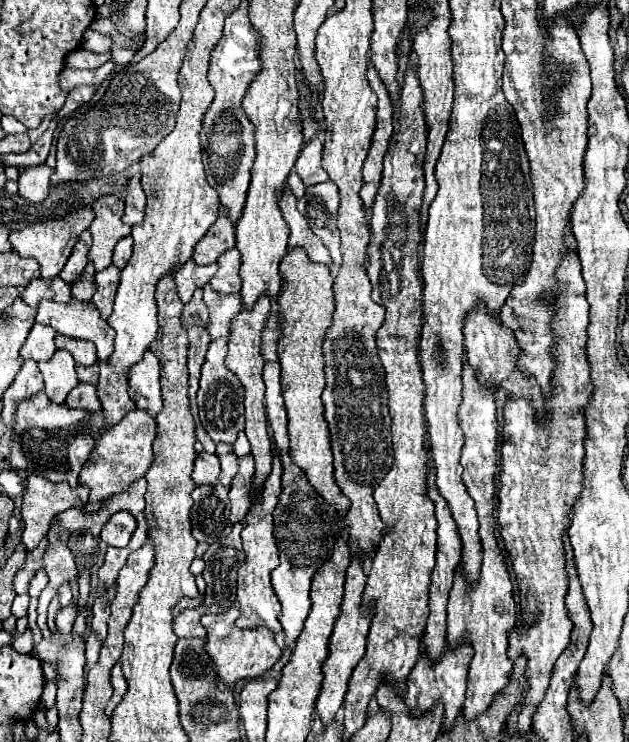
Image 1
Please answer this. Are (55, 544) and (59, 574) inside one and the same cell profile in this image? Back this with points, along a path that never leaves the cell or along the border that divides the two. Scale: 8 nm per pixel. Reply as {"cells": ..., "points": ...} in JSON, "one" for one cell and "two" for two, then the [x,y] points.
{"cells":"one","points":[[58,559]]}

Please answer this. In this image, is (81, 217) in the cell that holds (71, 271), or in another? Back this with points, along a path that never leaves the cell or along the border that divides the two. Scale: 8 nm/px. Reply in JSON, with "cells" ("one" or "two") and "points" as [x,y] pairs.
{"cells":"two","points":[[60,275],[74,249],[75,243],[88,229]]}

